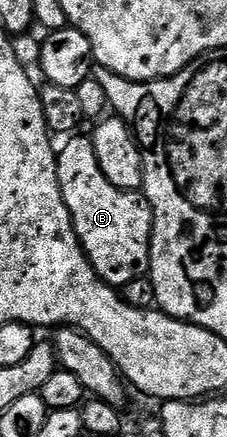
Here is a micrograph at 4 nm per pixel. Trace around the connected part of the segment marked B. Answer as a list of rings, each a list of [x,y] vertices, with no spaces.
[[[71,135],[58,150],[57,179],[61,187],[61,195],[65,199],[65,207],[69,207],[69,215],[73,227],[77,231],[79,241],[87,253],[87,259],[95,268],[96,275],[106,285],[122,287],[133,279],[144,276],[151,267],[151,232],[153,219],[151,204],[142,192],[130,189],[118,189],[105,179],[101,167],[97,163],[97,151],[93,147],[90,136]]]

